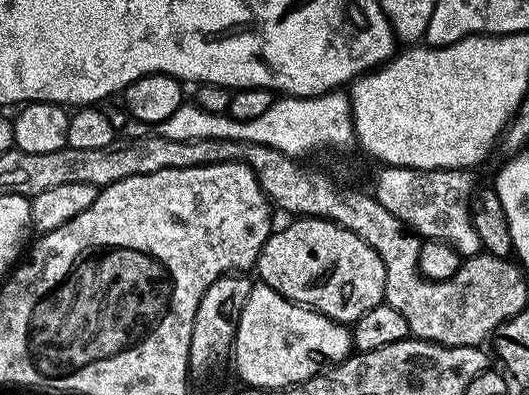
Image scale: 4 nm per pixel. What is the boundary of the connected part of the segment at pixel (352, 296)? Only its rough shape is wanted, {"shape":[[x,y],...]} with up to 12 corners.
{"shape":[[297,216],[256,277],[342,324],[385,302],[367,240]]}

